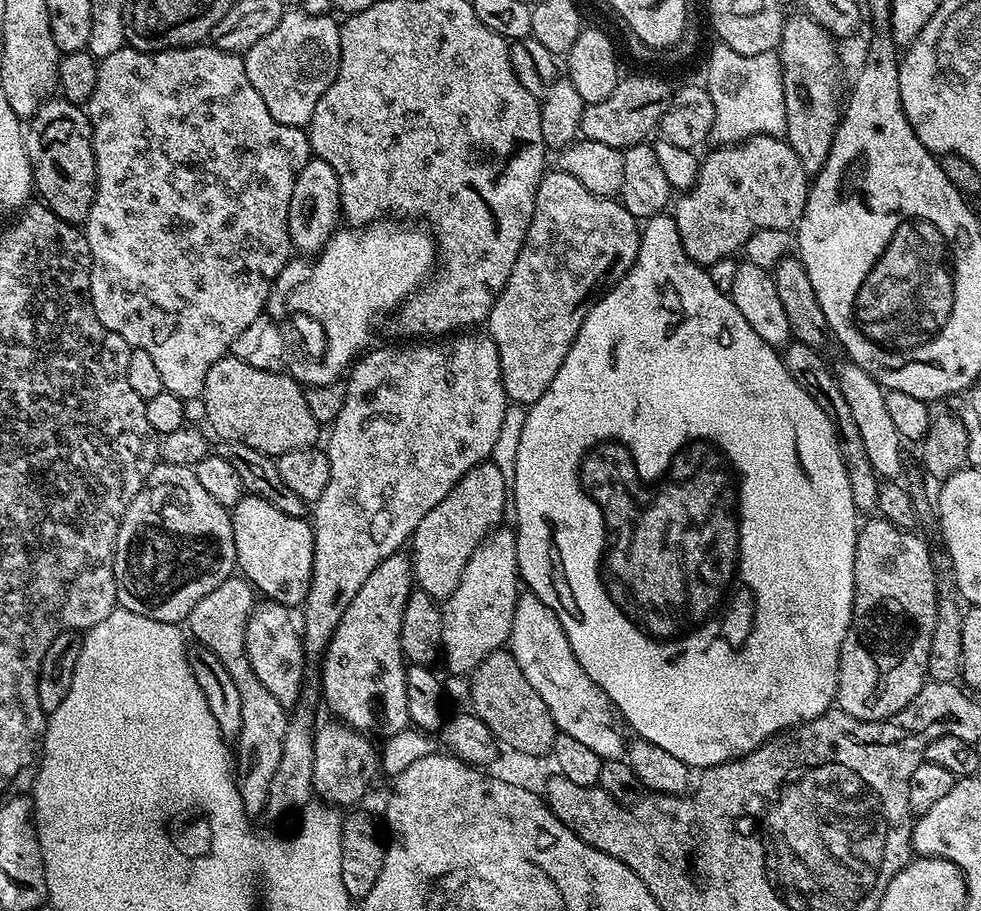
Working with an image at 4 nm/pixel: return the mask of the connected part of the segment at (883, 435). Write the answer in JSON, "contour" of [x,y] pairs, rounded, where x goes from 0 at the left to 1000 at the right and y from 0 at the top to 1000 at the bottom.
{"contour":[[[867,397],[851,401],[852,423],[858,428],[858,437],[862,437],[862,446],[866,446],[866,456],[875,468],[875,476],[879,476],[879,486],[883,488],[883,498],[887,502],[887,512],[891,512],[894,523],[913,525],[922,514],[922,501],[917,497],[919,484],[907,453],[903,451],[903,427],[890,413],[883,411],[879,402]]]}

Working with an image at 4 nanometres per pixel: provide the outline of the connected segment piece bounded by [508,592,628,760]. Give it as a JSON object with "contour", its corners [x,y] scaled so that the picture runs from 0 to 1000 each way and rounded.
{"contour":[[[536,650],[529,655],[518,714],[531,732],[536,749],[544,753],[557,773],[570,805],[596,816],[615,834],[633,833],[637,829],[638,797],[630,789],[624,768],[594,735],[568,675],[542,651]]]}

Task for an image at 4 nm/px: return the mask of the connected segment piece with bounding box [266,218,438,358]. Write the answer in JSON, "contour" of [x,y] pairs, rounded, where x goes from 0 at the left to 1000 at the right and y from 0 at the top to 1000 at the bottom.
{"contour":[[[392,239],[374,249],[351,248],[341,255],[336,266],[332,266],[328,276],[317,283],[295,285],[277,311],[272,346],[280,352],[284,347],[290,347],[290,342],[298,342],[298,338],[310,338],[310,342],[318,342],[318,347],[326,347],[326,351],[334,356],[334,369],[338,369],[338,379],[343,386],[347,386],[347,391],[366,392],[380,377],[379,359],[391,346],[394,348],[403,344],[413,327],[441,302],[442,291],[446,285],[443,262],[431,249],[419,250],[416,246],[419,245],[401,244]]]}

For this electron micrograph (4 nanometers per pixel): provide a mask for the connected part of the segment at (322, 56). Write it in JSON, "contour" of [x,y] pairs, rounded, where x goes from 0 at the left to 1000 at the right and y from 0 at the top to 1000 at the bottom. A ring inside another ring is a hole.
{"contour":[[[305,11],[291,12],[283,29],[279,29],[271,42],[263,42],[263,46],[259,46],[259,50],[248,58],[251,86],[255,86],[255,94],[267,103],[267,112],[271,112],[271,121],[275,121],[279,134],[310,141],[318,132],[324,108],[328,108],[328,103],[332,103],[343,88],[347,76],[347,26],[338,21],[337,16],[321,18]]]}

